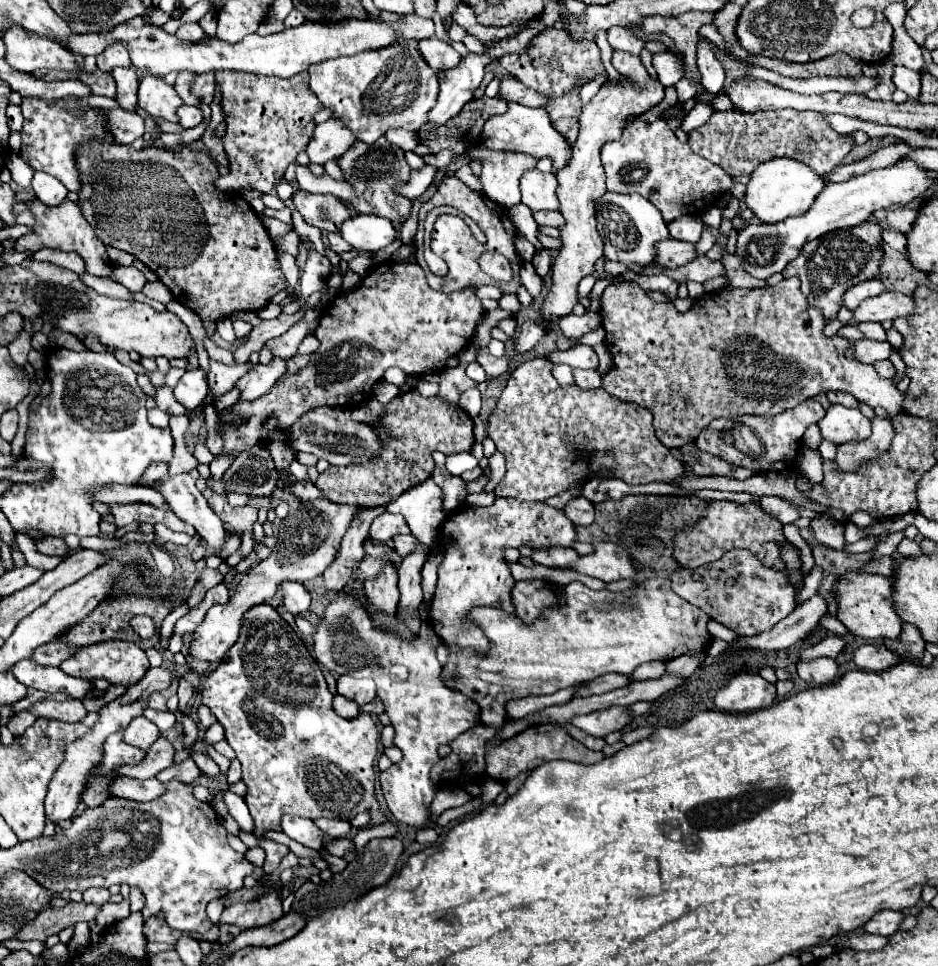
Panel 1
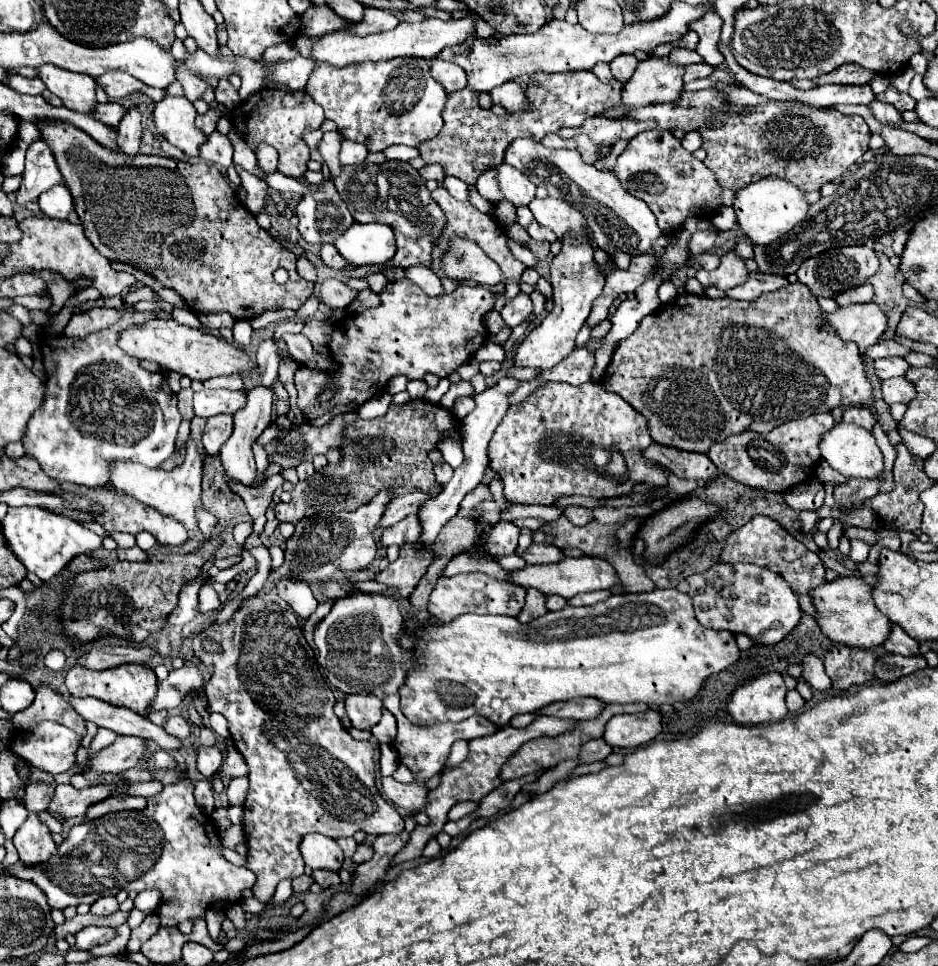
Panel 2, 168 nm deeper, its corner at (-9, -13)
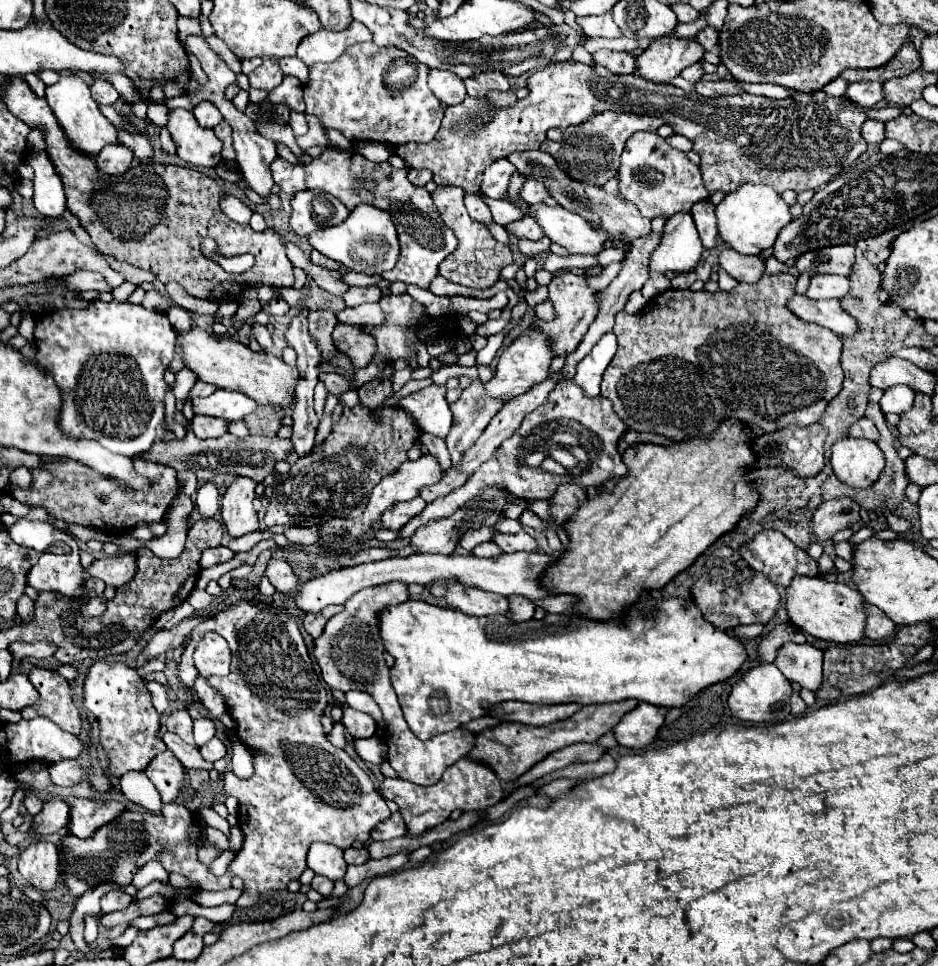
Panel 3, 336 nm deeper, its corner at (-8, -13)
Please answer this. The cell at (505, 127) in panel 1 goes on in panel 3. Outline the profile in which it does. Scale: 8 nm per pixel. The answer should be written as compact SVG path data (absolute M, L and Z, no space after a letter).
M532 150L532 152L514 152L508 156L508 160L516 166L516 170L526 178L526 180L542 180L542 184L546 184L546 188L550 188L550 196L564 208L578 212L580 216L584 216L594 228L602 228L604 232L608 232L610 240L616 238L620 240L620 236L626 238L626 242L634 242L638 236L646 236L650 234L650 220L646 220L638 208L634 208L634 204L630 204L630 200L626 200L620 192L610 194L606 192L602 186L598 184L586 184L586 182L578 182L570 176L566 176L566 172L558 166L558 162L542 150Z

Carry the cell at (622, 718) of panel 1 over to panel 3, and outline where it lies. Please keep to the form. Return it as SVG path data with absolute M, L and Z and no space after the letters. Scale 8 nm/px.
M638 704L632 712L622 716L614 726L614 736L620 746L626 748L646 748L658 734L666 716L666 708L652 704Z

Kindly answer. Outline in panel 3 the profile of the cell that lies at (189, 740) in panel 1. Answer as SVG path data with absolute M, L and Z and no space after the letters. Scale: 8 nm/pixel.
M170 802L170 804L162 804L160 814L154 814L154 812L122 812L116 820L112 820L110 824L104 824L102 828L98 828L94 832L94 836L90 836L90 838L78 838L74 834L66 834L66 836L62 836L62 844L60 844L60 848L64 850L64 864L62 864L60 880L68 888L68 896L80 898L84 892L96 888L98 884L110 882L114 886L128 886L132 882L134 874L146 862L158 860L166 868L168 874L170 872L182 874L188 880L192 880L194 884L198 884L200 890L230 888L230 882L234 878L232 872L226 872L224 876L214 876L210 872L210 868L198 860L198 844L190 840L190 832L188 832L192 824L194 824L194 812L188 810L186 806L178 804L178 802Z

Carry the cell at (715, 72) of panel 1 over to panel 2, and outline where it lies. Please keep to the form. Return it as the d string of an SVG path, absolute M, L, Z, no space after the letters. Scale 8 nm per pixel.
M707 12L693 24L689 24L693 32L699 34L699 44L697 44L697 54L703 56L703 60L711 66L721 66L723 64L723 54L717 50L717 40L721 34L721 18L715 12Z

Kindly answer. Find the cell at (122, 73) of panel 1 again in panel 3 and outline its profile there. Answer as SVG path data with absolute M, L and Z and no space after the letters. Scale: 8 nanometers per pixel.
M108 144L98 154L98 168L104 174L124 174L130 168L134 152L124 144Z

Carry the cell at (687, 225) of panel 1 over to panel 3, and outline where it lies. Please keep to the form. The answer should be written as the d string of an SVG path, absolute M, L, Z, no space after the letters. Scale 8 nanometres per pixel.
M702 200L702 202L694 204L694 208L690 212L694 222L696 222L696 228L700 232L702 246L706 250L712 250L716 246L716 240L718 240L718 220L716 220L714 208L716 206L710 200Z

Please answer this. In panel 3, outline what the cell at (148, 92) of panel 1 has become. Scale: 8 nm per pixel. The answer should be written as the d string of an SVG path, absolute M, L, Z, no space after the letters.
M170 108L166 128L176 144L178 156L190 166L218 166L222 142L214 136L214 130L200 128L194 114L186 108Z

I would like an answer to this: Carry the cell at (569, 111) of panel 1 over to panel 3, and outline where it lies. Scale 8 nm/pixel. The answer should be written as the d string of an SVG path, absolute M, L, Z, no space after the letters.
M548 64L544 70L534 72L528 78L530 94L524 100L518 100L514 106L508 108L494 108L488 98L472 98L466 96L462 104L448 106L442 126L432 142L428 144L400 144L396 146L398 156L404 158L410 168L428 168L434 174L434 182L438 186L454 184L464 188L466 192L478 192L482 182L482 172L498 158L506 158L510 152L524 152L536 150L546 140L546 130L552 126L572 126L590 120L592 116L614 110L614 112L634 112L634 114L648 114L656 112L664 118L678 134L692 140L694 150L700 154L702 162L702 178L710 192L722 190L732 192L742 184L770 184L776 192L794 190L804 192L808 188L820 188L822 184L836 178L846 166L850 166L858 156L866 152L866 142L860 134L860 128L866 120L862 108L844 108L842 98L832 98L822 92L802 94L796 92L792 98L772 100L764 96L720 96L720 98L706 98L700 94L684 92L672 84L650 84L634 74L616 76L602 66L590 68L588 64Z

